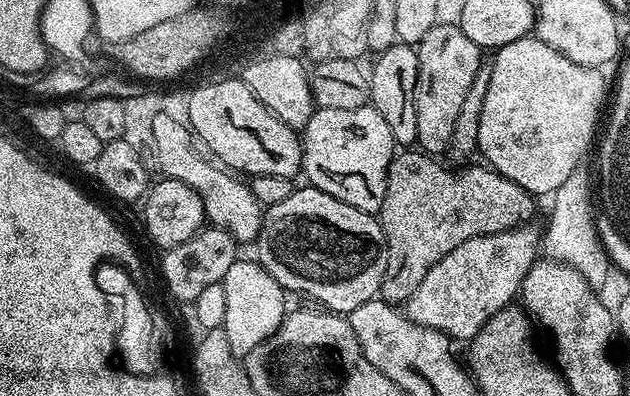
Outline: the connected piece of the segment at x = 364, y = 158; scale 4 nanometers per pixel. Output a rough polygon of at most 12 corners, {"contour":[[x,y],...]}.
{"contour":[[372,104],[317,108],[302,130],[314,189],[379,214],[398,152]]}

